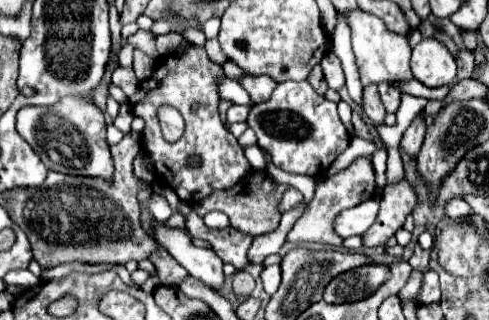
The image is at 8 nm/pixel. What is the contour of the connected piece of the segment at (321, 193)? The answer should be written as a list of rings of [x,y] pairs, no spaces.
[[[358,157],[346,169],[342,169],[336,175],[326,177],[322,183],[318,183],[314,199],[310,201],[304,215],[290,229],[286,241],[290,241],[290,243],[306,243],[306,241],[310,241],[310,243],[324,243],[324,245],[340,245],[342,239],[338,235],[334,235],[334,231],[332,231],[334,217],[342,209],[356,207],[356,205],[360,205],[362,201],[366,201],[366,199],[370,199],[374,195],[376,195],[376,181],[374,181],[372,159],[370,157]]]

